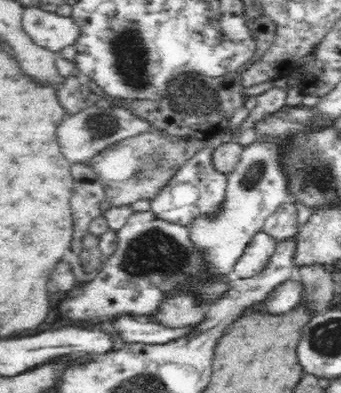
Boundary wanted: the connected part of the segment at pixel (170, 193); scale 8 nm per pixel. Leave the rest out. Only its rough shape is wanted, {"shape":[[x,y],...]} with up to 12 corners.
{"shape":[[224,131],[183,166],[158,197],[152,216],[195,228],[226,206],[228,177],[211,154],[236,141]]}

